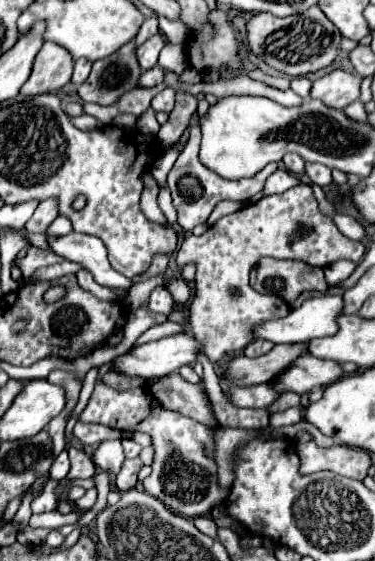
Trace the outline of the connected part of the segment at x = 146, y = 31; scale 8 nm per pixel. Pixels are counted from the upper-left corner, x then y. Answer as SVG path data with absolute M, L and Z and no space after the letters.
M149 17L149 19L145 19L145 23L143 23L143 27L141 27L141 31L139 31L139 35L135 37L135 49L137 47L141 47L149 37L153 37L155 33L159 33L159 27L157 27L157 19L155 17Z

